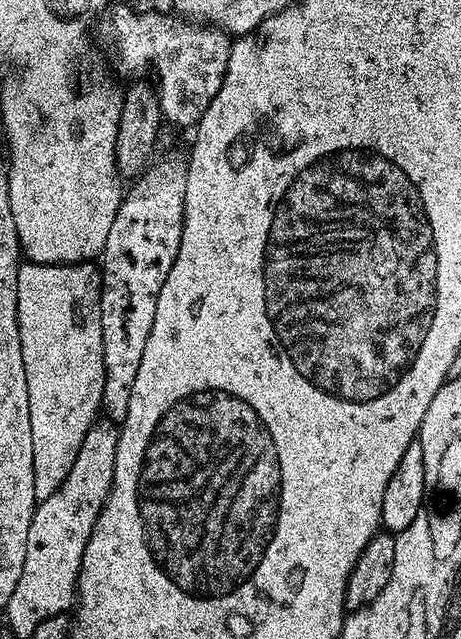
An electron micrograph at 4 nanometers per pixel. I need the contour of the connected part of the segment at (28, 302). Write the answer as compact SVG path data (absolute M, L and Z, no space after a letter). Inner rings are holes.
M30 260L24 261L19 267L19 275L17 276L17 324L21 330L21 356L25 356L25 381L29 384L29 417L33 423L33 492L35 493L36 503L49 500L49 496L53 496L53 492L57 492L57 488L61 488L61 484L65 484L65 476L69 476L69 468L73 468L73 460L77 460L77 452L81 448L81 440L85 440L85 436L89 432L89 428L94 426L101 414L103 405L103 393L105 392L105 360L103 359L103 337L101 336L101 292L103 291L103 276L100 267L94 261L89 262L72 262L61 266L46 266L40 262Z

